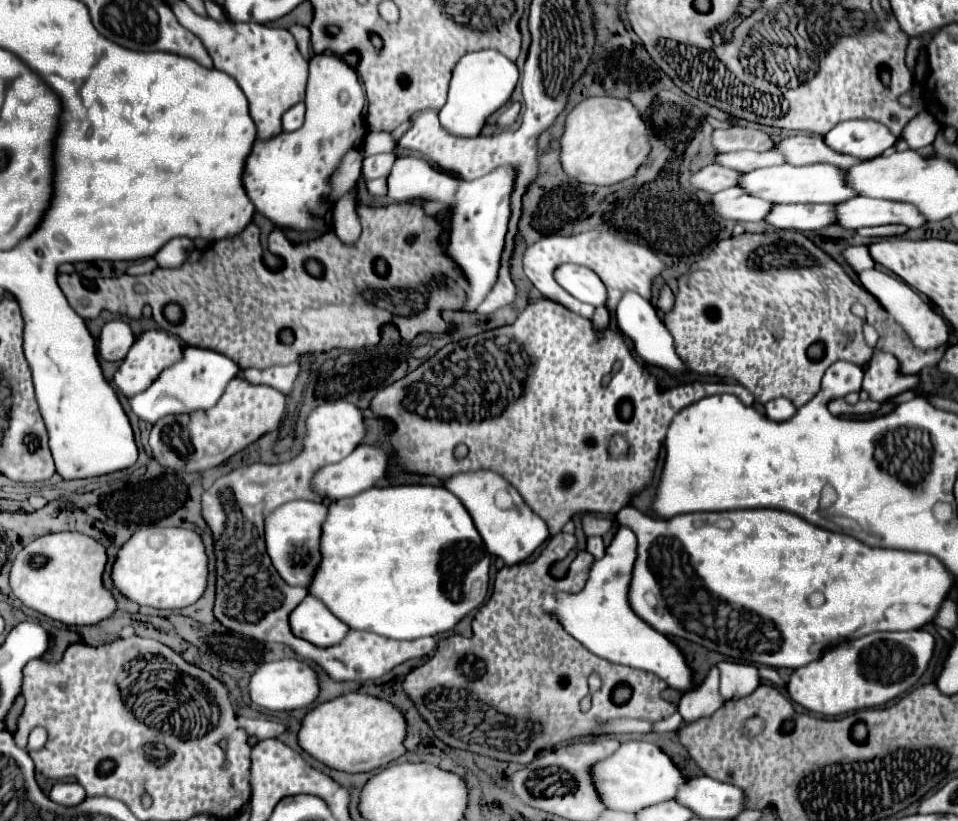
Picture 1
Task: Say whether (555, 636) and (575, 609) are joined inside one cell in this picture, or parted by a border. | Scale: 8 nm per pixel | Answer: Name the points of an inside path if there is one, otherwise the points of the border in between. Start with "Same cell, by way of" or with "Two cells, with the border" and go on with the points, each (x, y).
Two cells, with the border (545, 606), (546, 610), (560, 621), (565, 631), (568, 631), (578, 642), (581, 642), (581, 645), (584, 645), (592, 654), (606, 660)

